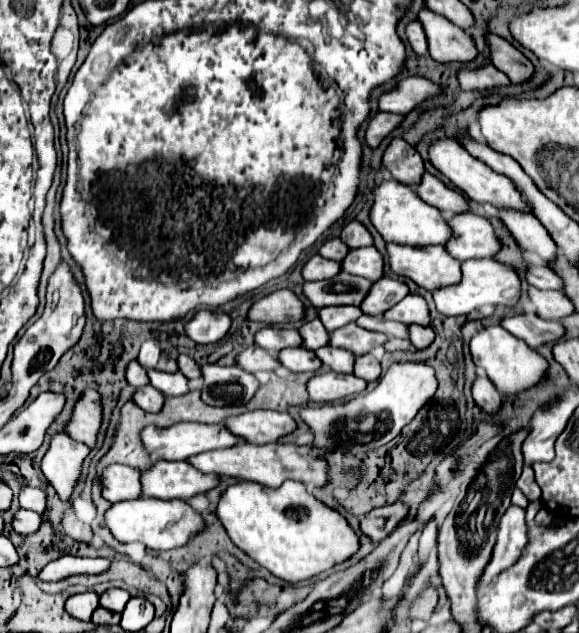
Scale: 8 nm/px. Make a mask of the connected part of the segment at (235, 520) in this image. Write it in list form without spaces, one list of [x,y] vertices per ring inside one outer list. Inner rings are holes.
[[[238,481],[222,491],[216,513],[236,547],[288,583],[298,583],[328,571],[358,551],[358,537],[346,519],[318,501],[300,481],[284,481],[280,489]]]

